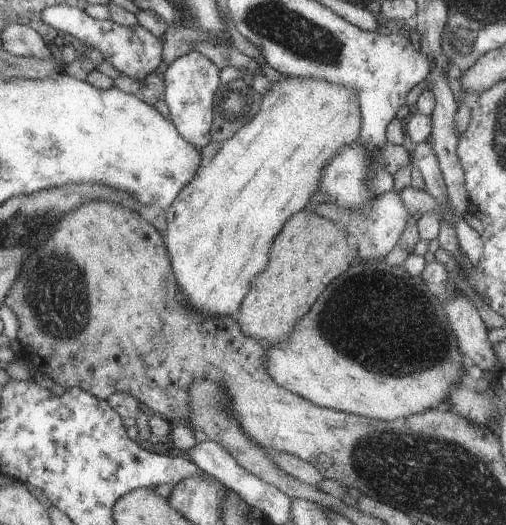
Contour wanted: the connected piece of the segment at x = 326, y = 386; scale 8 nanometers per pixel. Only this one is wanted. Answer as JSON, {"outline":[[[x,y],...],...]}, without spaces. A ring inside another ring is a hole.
{"outline":[[[383,259],[358,261],[325,288],[325,291],[317,298],[309,312],[292,327],[288,339],[276,345],[268,345],[265,341],[261,342],[265,353],[268,352],[268,356],[266,355],[264,359],[264,368],[279,386],[293,392],[293,394],[300,395],[316,406],[346,411],[353,415],[362,415],[378,420],[396,420],[409,417],[426,409],[443,408],[443,404],[446,404],[448,399],[448,390],[452,389],[453,385],[461,383],[464,374],[462,360],[466,358],[461,355],[455,336],[446,321],[445,310],[435,295],[435,290],[429,288],[420,276],[410,276],[405,272],[403,266],[390,266]]]}

